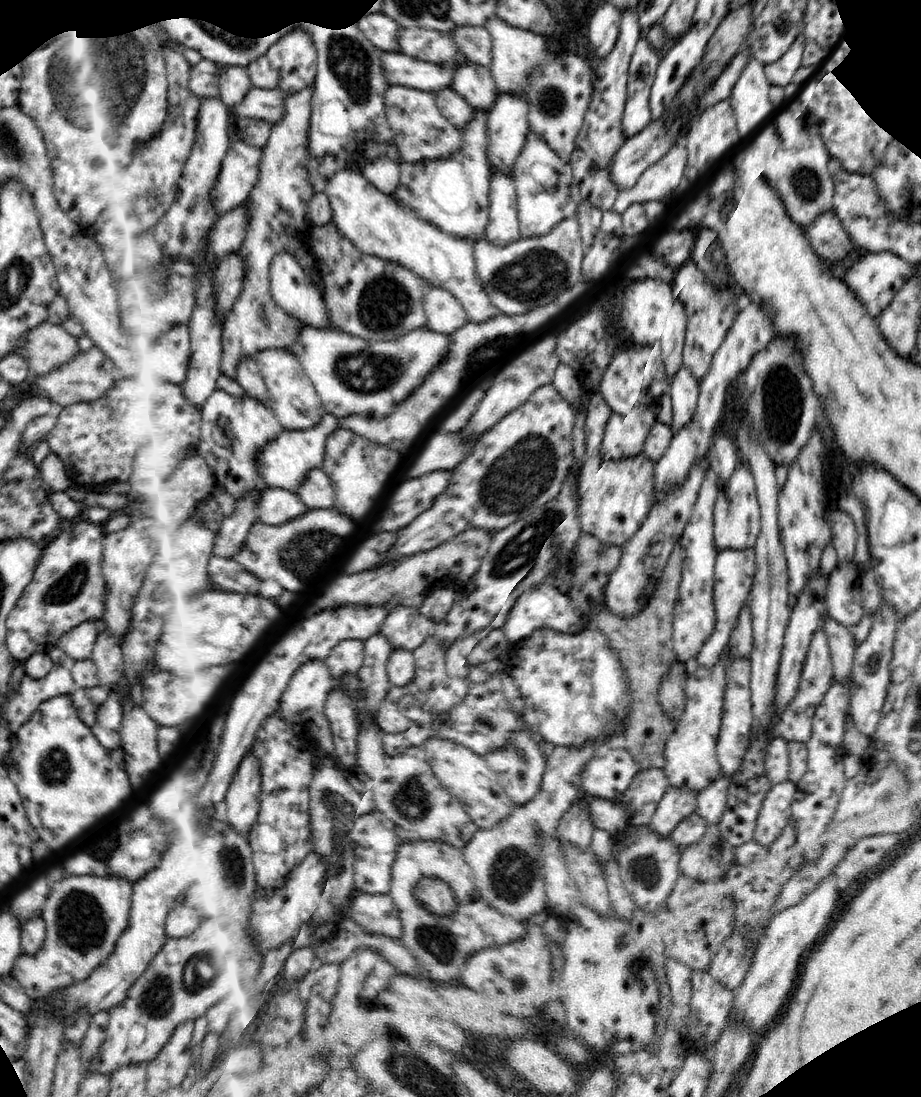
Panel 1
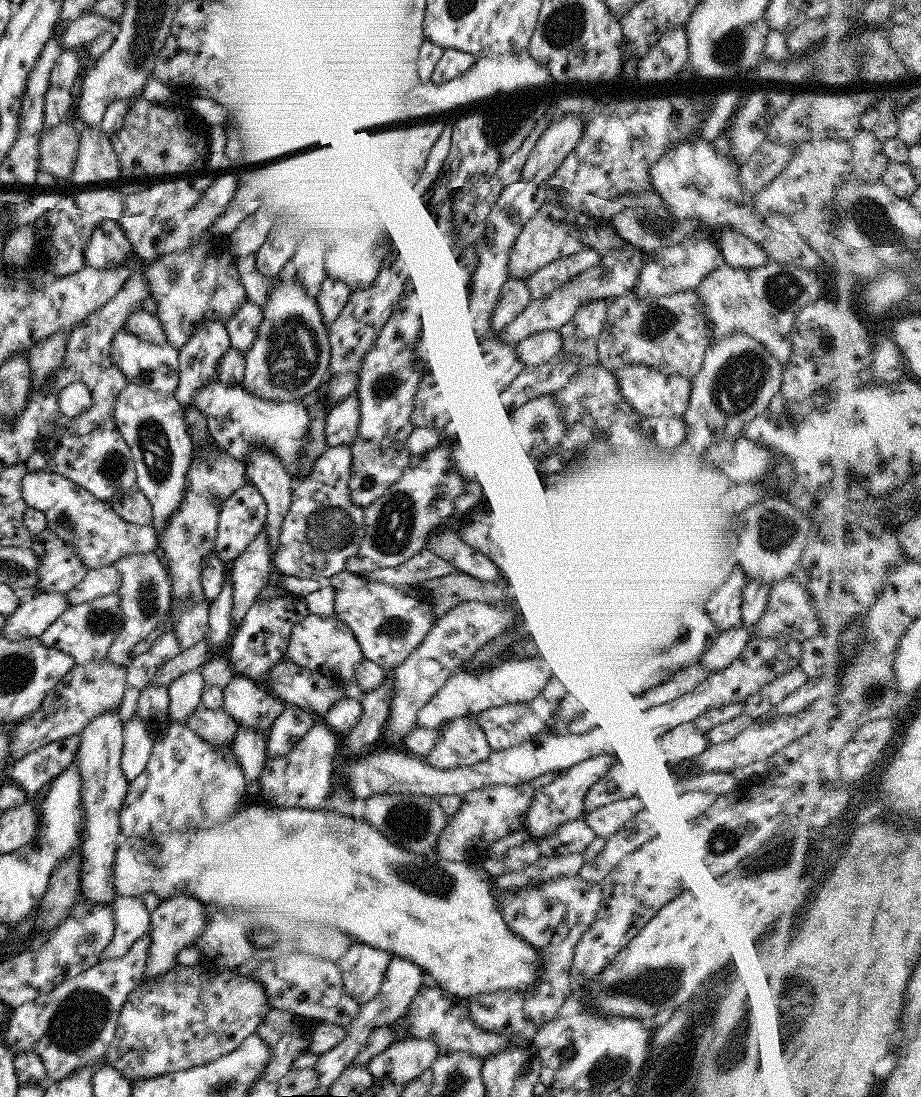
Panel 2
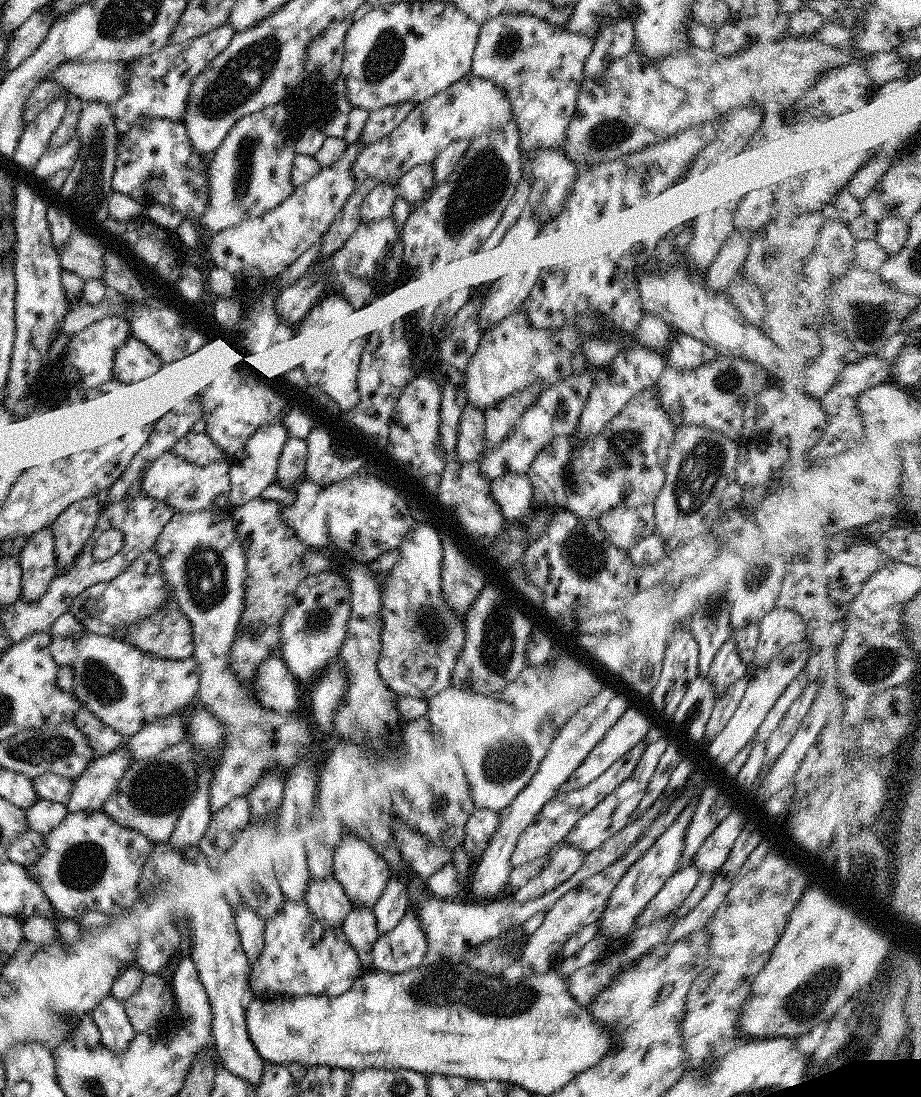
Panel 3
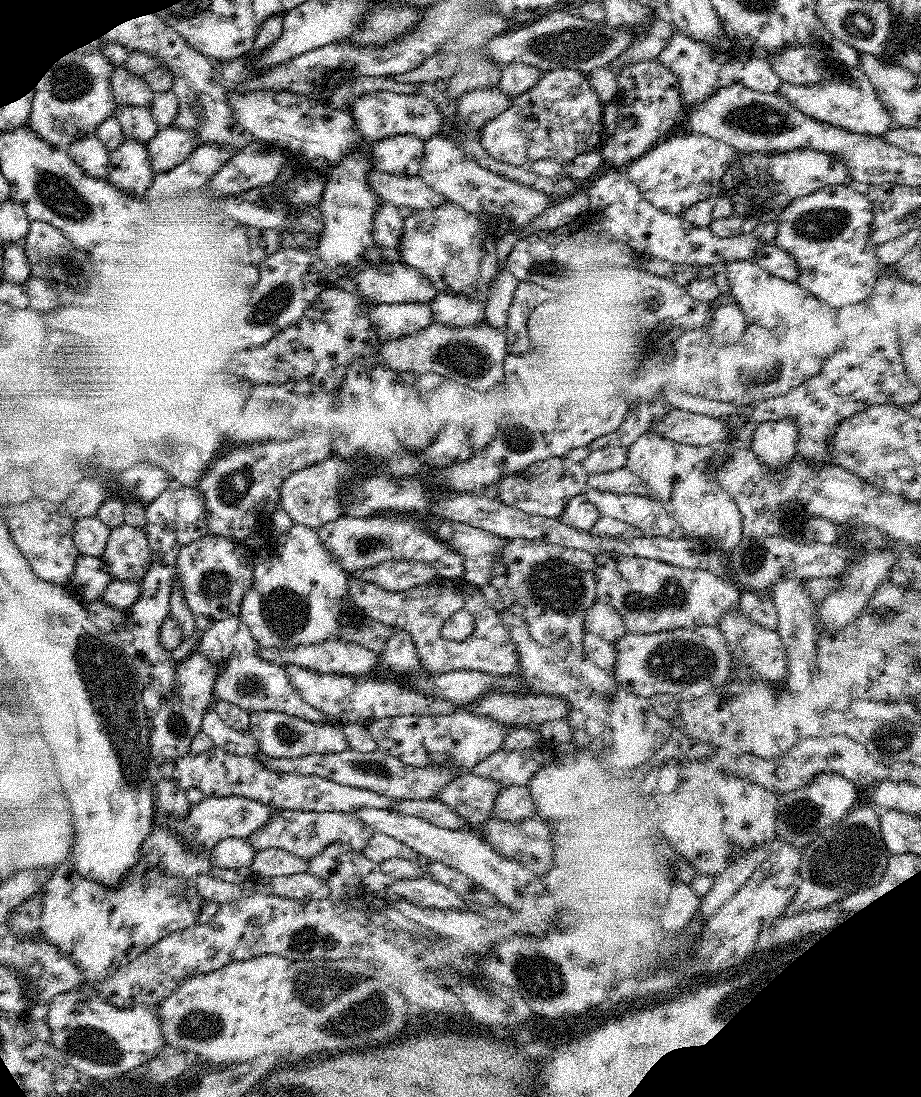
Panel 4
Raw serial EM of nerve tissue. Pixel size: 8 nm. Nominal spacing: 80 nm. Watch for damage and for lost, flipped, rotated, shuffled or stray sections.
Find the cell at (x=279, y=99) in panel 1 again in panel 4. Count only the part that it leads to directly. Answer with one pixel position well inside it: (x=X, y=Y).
(x=130, y=173)

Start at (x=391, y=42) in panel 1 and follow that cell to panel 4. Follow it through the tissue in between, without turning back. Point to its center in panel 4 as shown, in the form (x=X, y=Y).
(x=9, y=222)

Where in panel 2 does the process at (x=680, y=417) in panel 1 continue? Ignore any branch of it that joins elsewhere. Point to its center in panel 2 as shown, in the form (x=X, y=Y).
(x=344, y=715)

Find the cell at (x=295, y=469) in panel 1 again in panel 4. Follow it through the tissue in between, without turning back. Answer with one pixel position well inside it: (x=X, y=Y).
(x=383, y=283)

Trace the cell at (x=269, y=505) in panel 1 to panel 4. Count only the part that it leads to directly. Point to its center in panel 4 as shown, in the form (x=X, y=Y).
(x=459, y=312)

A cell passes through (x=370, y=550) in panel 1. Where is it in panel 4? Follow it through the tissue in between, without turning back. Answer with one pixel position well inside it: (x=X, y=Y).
(x=452, y=447)

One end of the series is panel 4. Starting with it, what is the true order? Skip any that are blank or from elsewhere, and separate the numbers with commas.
4, 3, 2, 1

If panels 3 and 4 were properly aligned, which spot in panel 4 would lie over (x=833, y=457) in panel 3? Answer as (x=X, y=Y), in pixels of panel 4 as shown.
(x=754, y=777)

